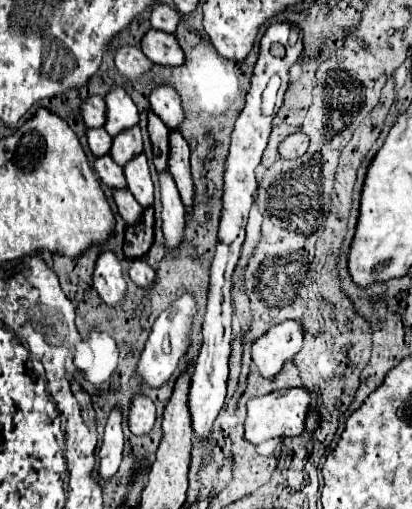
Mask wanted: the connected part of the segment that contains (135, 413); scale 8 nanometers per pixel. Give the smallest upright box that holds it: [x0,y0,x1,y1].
[127,396,155,436]

